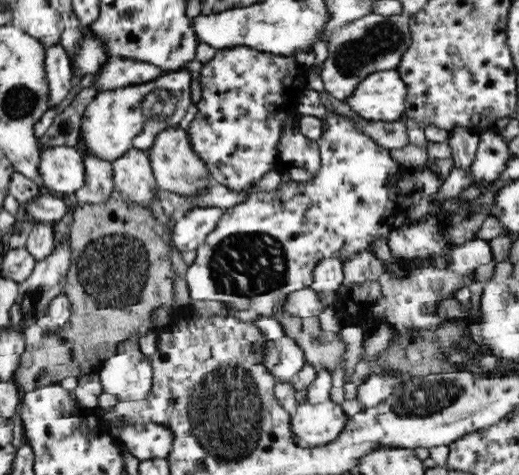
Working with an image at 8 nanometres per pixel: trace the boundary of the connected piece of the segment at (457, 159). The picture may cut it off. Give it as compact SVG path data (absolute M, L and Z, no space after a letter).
M456 127L449 131L448 143L452 149L454 168L469 170L475 162L476 152L479 149L480 137L474 130Z

